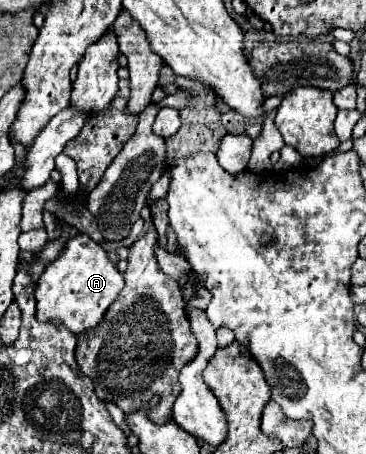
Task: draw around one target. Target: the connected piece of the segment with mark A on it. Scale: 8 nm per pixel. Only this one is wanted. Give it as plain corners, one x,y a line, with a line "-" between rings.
86,234
70,238
62,250
62,256
42,272
36,284
36,318
40,322
52,322
54,326
66,326
72,334
82,334
100,324
106,308
118,298
124,288
124,278
106,256
106,252

